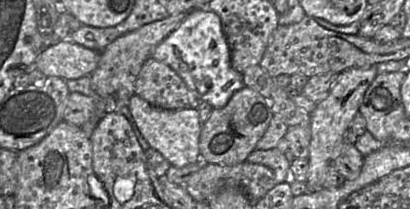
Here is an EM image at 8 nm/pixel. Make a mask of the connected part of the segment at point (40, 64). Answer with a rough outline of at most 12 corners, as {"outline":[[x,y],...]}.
{"outline":[[61,41],[42,50],[35,67],[64,80],[89,76],[100,52]]}

